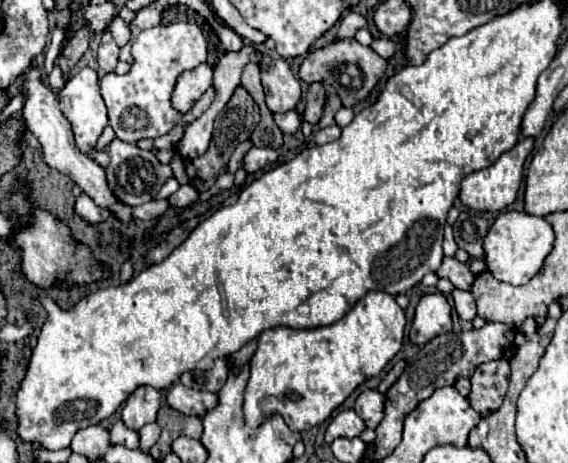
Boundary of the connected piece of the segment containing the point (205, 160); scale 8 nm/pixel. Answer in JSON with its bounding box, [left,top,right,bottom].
[186,86,260,192]

